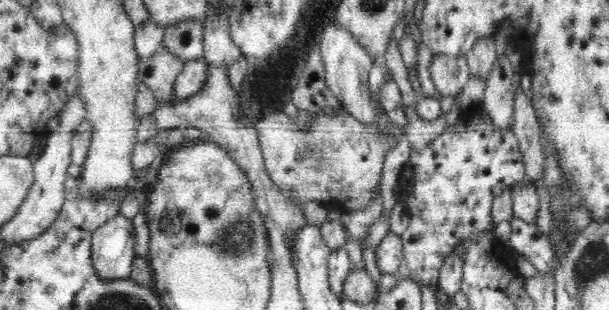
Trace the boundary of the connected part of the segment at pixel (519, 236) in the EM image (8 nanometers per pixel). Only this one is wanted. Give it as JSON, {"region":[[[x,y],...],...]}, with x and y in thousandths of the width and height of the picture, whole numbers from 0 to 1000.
{"region":[[[842,700],[837,723],[841,735],[837,794],[877,855],[882,884],[906,877],[913,819],[905,771],[880,729],[880,719],[867,719]]]}

